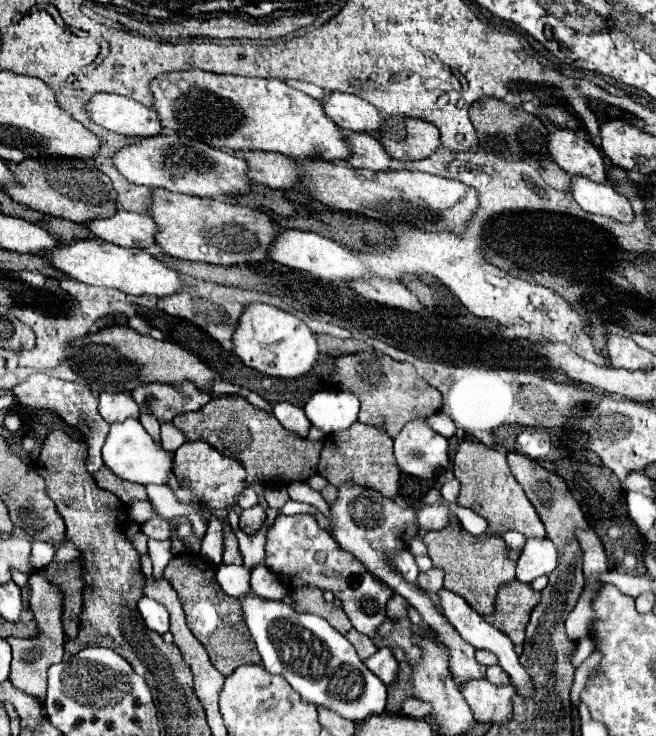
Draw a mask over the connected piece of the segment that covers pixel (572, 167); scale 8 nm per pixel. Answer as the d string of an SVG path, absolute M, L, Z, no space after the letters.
M555 128L547 140L549 154L569 174L587 176L595 182L605 180L605 166L599 150L579 132Z

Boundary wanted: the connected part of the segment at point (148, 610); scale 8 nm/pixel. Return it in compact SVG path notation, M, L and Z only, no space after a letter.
M141 598L139 600L139 612L145 620L145 624L155 630L157 634L165 634L169 630L169 614L165 610L165 606L161 606L159 602L155 602L153 598Z

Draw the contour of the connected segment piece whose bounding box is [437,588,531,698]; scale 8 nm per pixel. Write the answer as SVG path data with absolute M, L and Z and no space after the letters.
M441 588L437 596L439 596L439 604L441 604L441 610L443 610L443 616L455 626L455 630L461 634L461 638L463 638L465 642L469 642L473 648L481 648L481 650L489 650L489 652L497 654L499 666L509 674L511 684L517 688L517 692L519 692L521 696L525 696L525 698L531 698L531 680L529 680L525 668L521 668L521 664L519 664L519 660L517 660L517 654L515 654L515 650L513 650L513 642L511 642L503 632L499 632L499 630L495 630L491 624L487 624L487 622L483 620L483 616L479 616L479 614L477 614L461 596L457 596L455 592L449 592L449 590Z

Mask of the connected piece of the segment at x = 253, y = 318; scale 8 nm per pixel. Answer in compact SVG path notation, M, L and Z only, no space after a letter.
M253 302L243 308L243 314L233 332L233 352L245 366L279 378L299 378L307 374L319 356L315 334L303 320L263 302Z

